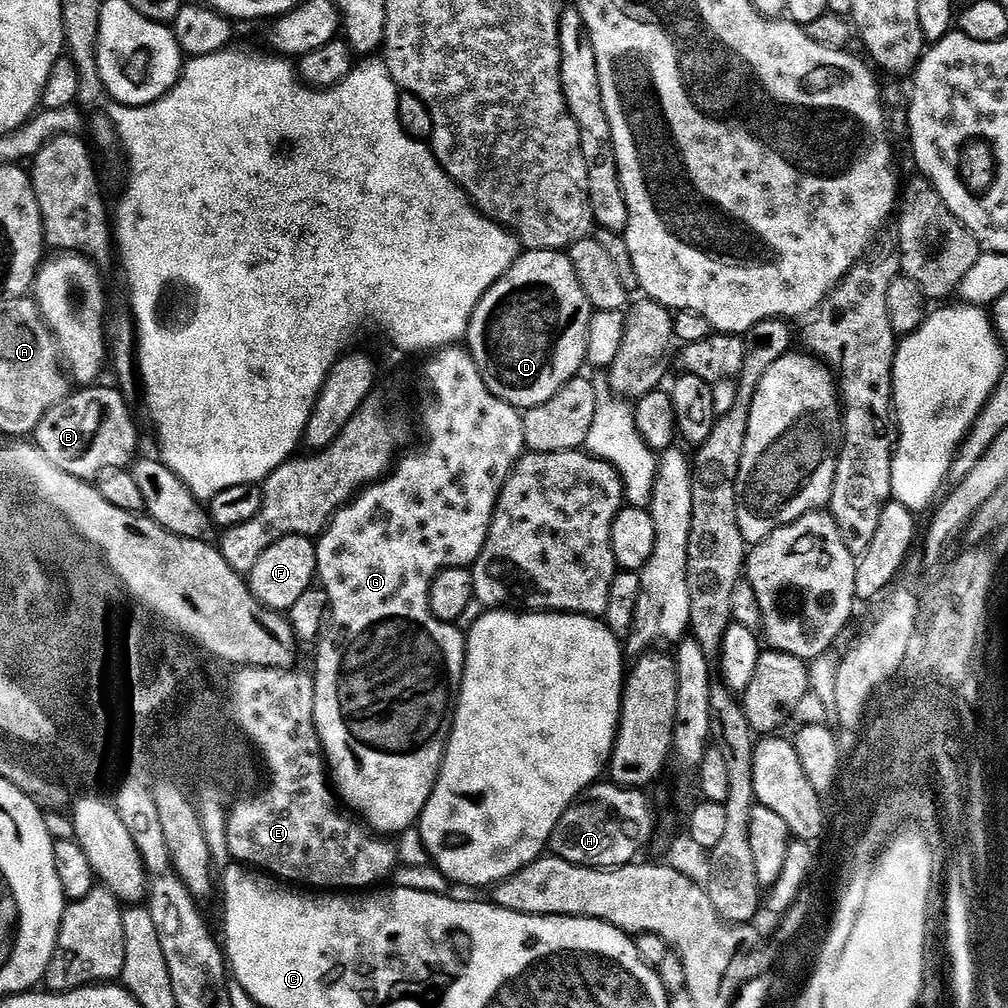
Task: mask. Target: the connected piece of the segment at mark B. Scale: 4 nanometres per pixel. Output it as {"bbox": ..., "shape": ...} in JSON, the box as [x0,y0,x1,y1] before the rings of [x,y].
{"bbox":[34,386,140,482],"shape":[[[80,386],[69,391],[58,406],[50,406],[50,410],[42,414],[34,433],[36,447],[58,466],[58,470],[66,470],[66,474],[89,482],[106,470],[128,468],[137,455],[136,443],[140,440],[136,420],[124,401],[125,393],[116,386],[100,387]]]}

